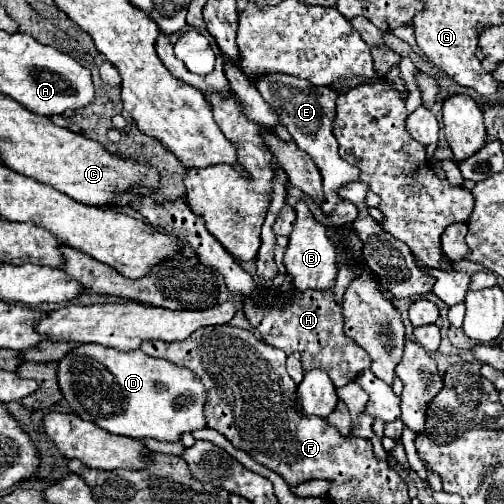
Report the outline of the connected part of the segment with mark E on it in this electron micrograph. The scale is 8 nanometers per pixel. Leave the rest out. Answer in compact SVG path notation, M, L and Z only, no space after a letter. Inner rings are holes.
M264 75L256 79L256 89L262 93L264 101L268 101L274 111L280 115L280 121L288 127L294 143L306 151L316 167L322 173L324 179L324 201L322 201L322 211L326 217L332 215L338 203L342 203L338 191L344 187L344 183L352 183L360 179L360 169L344 161L338 153L338 143L336 137L332 135L332 117L336 117L336 97L338 93L330 87L312 87L306 79L296 79L292 75Z

